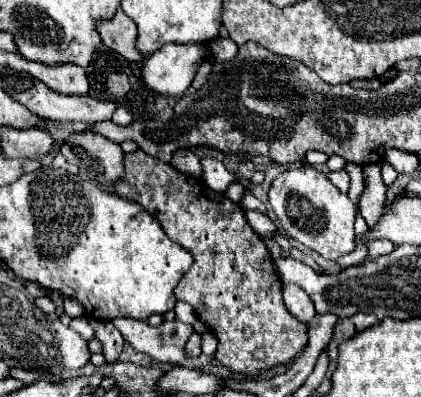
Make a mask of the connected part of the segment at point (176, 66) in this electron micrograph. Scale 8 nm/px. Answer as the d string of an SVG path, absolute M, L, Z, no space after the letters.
M169 43L169 45L157 49L153 55L149 55L149 59L143 63L143 67L141 67L143 83L147 89L151 89L157 95L177 99L191 85L193 73L197 69L197 65L201 63L201 57L209 57L207 45L173 45L173 43Z

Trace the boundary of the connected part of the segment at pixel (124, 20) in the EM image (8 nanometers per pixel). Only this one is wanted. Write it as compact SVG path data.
M117 9L117 17L113 17L113 21L103 21L101 25L97 25L103 43L117 51L123 59L127 61L143 61L143 53L137 49L137 25L121 11Z

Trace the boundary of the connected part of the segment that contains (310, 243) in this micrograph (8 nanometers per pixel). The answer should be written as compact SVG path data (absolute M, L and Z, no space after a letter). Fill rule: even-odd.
M303 165L287 169L285 177L277 177L269 189L269 203L285 233L303 243L305 247L317 251L325 259L339 259L341 255L351 253L355 247L353 223L357 217L357 205L349 199L347 193L341 193L323 173Z

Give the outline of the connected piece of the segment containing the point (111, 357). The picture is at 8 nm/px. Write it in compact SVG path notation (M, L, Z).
M93 321L97 339L103 343L103 355L109 363L115 363L123 349L124 338L111 321Z

